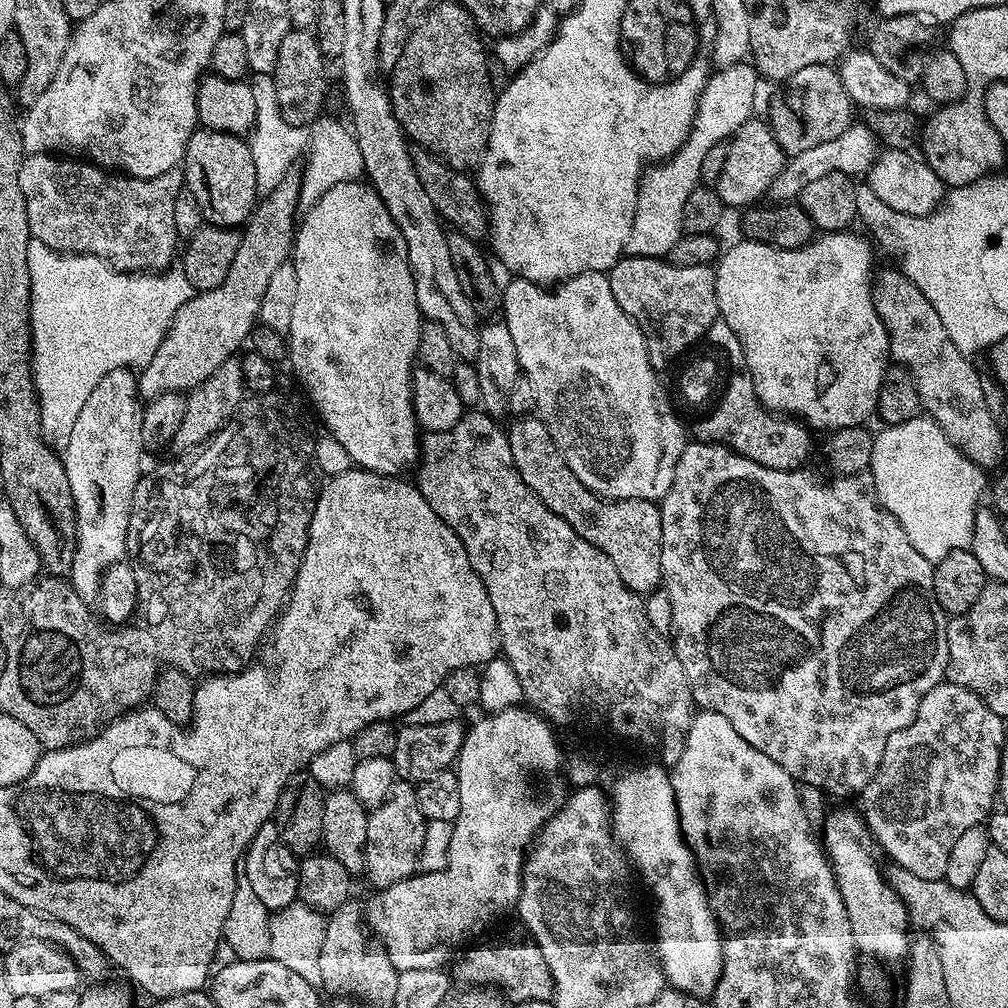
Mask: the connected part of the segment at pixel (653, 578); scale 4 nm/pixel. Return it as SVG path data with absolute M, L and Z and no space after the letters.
M516 418L511 422L512 428L507 429L510 454L522 482L526 482L526 486L538 494L550 511L561 516L579 536L586 538L586 542L602 550L602 554L614 562L618 578L626 582L631 592L647 594L661 587L664 575L660 561L662 518L659 503L651 500L607 500L597 496L578 482L574 470L570 470L565 462L543 420Z

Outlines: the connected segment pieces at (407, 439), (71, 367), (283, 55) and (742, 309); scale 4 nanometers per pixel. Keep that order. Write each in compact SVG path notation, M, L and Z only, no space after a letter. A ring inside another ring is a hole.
M360 178L338 182L336 186L330 187L330 190L318 198L316 204L311 205L306 212L308 213L305 216L303 213L299 221L294 241L294 255L290 260L296 271L296 293L294 294L294 315L290 322L290 330L286 333L287 359L292 360L292 368L296 371L297 378L304 383L304 388L308 391L308 396L312 399L321 422L328 424L327 435L342 442L342 447L346 450L346 454L350 454L355 467L366 472L381 474L403 473L400 471L411 460L413 463L418 454L418 436L416 440L418 425L416 415L412 413L412 369L416 360L422 323L414 278L408 265L408 244L402 238L394 218L390 218L380 195L372 189L371 184Z
M35 238L28 241L26 262L30 270L28 325L32 332L32 381L36 383L36 401L40 404L40 427L45 442L53 450L62 450L70 442L74 422L86 398L90 398L90 390L110 370L148 364L168 332L174 314L193 296L194 289L183 270L129 274L106 266L96 256L55 252L46 242Z
M293 28L288 32L286 38L282 38L282 46L278 46L276 53L278 62L274 65L274 75L278 109L290 126L299 130L307 129L319 121L316 119L320 116L320 110L324 106L324 95L328 92L328 80L324 77L326 58L320 53L315 35L303 28Z
M845 230L843 232L829 232L821 235L819 238L813 239L812 243L805 244L802 248L775 248L773 244L763 244L757 240L750 240L747 238L741 239L741 244L736 244L732 249L725 251L719 257L718 263L715 265L714 271L716 274L716 297L718 298L718 310L720 311L719 319L725 320L730 326L730 330L734 330L734 334L738 338L738 342L744 351L742 357L743 367L752 373L752 381L756 387L756 397L760 399L761 404L765 408L777 413L787 414L792 418L799 418L809 429L815 428L828 428L827 430L835 430L838 428L858 428L867 425L868 419L873 419L876 411L876 403L878 402L878 390L882 386L882 378L884 372L890 366L890 357L888 354L888 335L886 334L886 326L882 322L882 318L878 318L878 310L874 310L874 302L872 301L872 280L870 277L873 275L874 267L872 268L872 248L873 245L867 239L863 240L860 236L855 236L855 231Z

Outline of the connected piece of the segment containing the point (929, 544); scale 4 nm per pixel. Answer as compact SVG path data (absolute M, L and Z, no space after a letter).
M921 414L910 422L890 424L881 429L880 433L875 433L872 441L870 469L880 507L898 518L902 530L906 530L914 550L918 550L922 558L935 562L959 548L971 549L976 510L982 504L980 495L986 492L985 473L973 460L962 455L950 442L950 438L946 438L944 431L927 415Z

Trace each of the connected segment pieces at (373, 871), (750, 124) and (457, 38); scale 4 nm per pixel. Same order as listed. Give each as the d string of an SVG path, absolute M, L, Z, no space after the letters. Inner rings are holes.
M397 779L392 785L388 799L383 800L368 814L363 875L368 876L373 889L389 888L394 882L402 882L417 875L423 850L425 823L422 810L418 810L416 784Z
M753 118L742 122L742 126L738 126L738 130L733 132L728 140L728 149L726 150L726 163L722 165L722 174L718 174L714 185L718 198L729 209L740 208L747 209L749 206L755 205L763 196L769 195L774 178L778 178L778 174L784 169L786 157L782 146L778 146L778 142L774 138L771 127L763 119Z
M463 3L439 4L412 31L402 50L402 58L398 58L398 66L390 73L392 113L409 141L435 152L447 160L451 168L472 170L479 165L484 151L488 149L492 118L496 114L494 89L488 73L490 56L484 53L484 44L480 41L481 29L477 28L476 21L464 9Z

